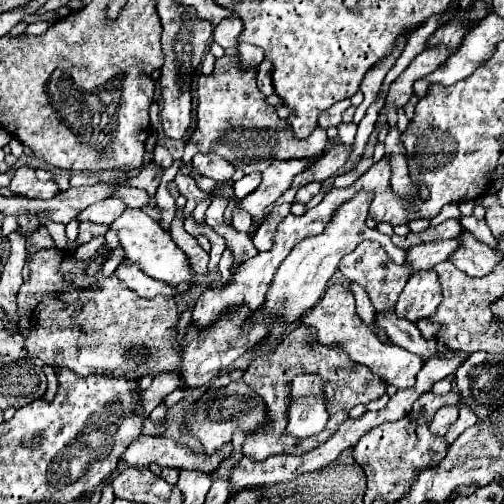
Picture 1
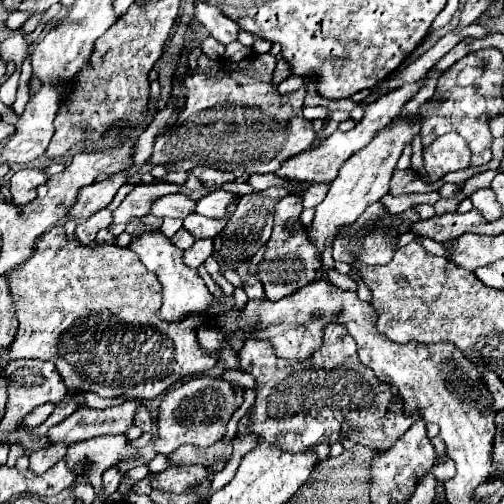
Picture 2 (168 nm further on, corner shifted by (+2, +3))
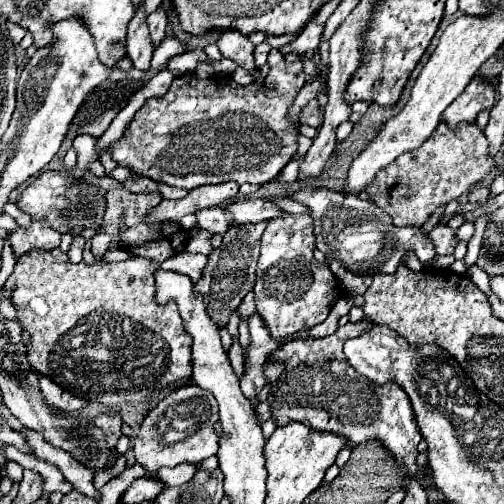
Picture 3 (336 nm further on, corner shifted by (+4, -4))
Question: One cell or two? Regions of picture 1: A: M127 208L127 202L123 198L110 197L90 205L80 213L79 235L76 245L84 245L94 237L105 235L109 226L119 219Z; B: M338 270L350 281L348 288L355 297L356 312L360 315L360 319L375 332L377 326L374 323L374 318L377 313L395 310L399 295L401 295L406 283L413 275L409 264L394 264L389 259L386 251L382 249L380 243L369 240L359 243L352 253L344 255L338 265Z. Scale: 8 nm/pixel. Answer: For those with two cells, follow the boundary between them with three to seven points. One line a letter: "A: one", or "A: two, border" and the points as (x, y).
A: two, border (79, 222), (81, 220), (92, 220), (108, 226)
B: two, border (350, 282), (357, 282), (364, 289), (373, 308), (377, 312)

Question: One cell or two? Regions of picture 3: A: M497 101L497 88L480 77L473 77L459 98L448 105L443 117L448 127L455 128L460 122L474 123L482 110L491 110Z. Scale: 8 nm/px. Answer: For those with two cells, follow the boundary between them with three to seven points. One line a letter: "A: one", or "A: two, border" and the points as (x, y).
A: one

